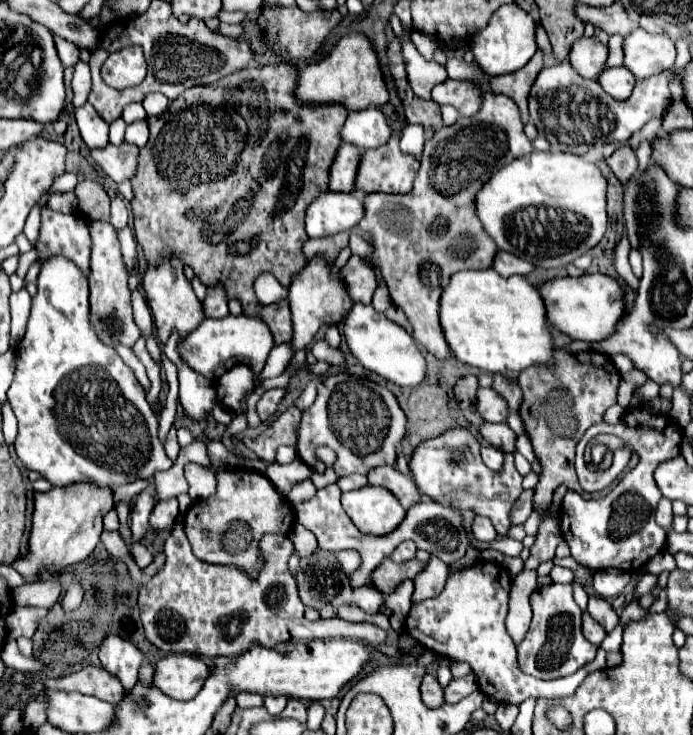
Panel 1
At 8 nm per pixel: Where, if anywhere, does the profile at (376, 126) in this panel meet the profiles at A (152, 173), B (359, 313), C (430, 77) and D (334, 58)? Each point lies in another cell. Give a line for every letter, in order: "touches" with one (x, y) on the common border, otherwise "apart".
A: touches (341, 127)
B: apart
C: apart
D: touches (363, 109)

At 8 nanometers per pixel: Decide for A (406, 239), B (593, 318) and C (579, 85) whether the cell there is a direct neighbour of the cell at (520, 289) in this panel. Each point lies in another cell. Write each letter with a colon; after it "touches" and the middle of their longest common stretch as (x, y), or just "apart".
A: touches (439, 301)
B: touches (544, 306)
C: apart

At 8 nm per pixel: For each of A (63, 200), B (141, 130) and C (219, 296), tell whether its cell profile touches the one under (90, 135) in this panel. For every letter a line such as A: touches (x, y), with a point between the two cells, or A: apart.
A: apart
B: apart
C: apart

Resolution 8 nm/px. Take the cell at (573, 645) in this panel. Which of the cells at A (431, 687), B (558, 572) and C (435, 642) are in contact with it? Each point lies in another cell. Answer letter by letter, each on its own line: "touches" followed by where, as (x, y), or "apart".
A: apart
B: touches (561, 583)
C: touches (566, 675)

